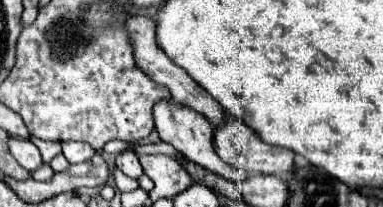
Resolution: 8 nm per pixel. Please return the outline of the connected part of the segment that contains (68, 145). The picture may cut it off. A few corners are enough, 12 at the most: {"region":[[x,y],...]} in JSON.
{"region":[[65,142],[71,164],[89,160],[95,150],[87,142]]}

